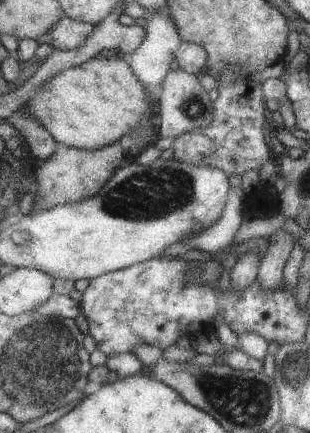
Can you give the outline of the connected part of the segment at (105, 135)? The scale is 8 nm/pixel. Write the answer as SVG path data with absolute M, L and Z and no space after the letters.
M98 54L49 78L43 84L43 88L30 97L22 107L46 129L55 142L62 142L67 147L89 151L105 147L116 141L125 142L129 132L143 117L147 116L149 100L144 85L139 83L134 76L125 58L104 59L102 55Z

